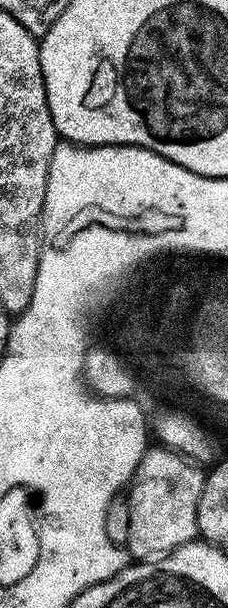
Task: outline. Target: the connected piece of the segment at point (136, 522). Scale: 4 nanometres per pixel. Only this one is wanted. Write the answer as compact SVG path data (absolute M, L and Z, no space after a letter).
M160 445L154 448L154 451L153 448L146 450L127 487L131 509L127 548L129 547L130 553L134 555L132 558L137 561L164 557L184 543L194 542L199 535L197 510L206 472L200 471L196 462L186 459L176 451L170 451Z

